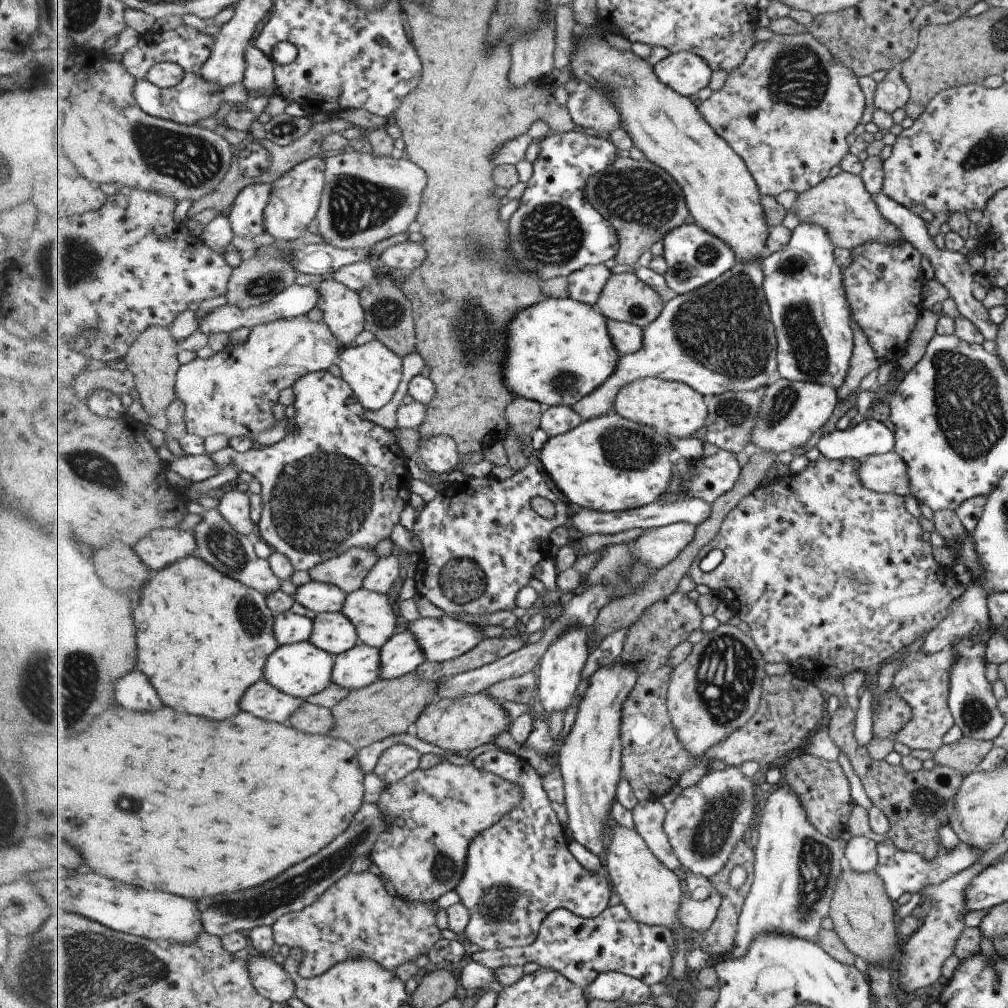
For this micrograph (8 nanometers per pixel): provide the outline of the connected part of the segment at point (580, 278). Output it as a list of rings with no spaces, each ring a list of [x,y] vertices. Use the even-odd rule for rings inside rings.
[[[602,265],[586,266],[568,278],[568,292],[571,299],[585,304],[598,304],[599,297],[611,278],[610,269]]]

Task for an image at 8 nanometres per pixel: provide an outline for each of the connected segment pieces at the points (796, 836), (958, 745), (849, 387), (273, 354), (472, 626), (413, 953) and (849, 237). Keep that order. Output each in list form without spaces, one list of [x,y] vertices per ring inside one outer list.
[[[784,783],[765,795],[755,847],[752,888],[739,919],[735,948],[726,962],[747,956],[751,942],[761,934],[783,932],[803,940],[817,940],[819,922],[829,913],[829,898],[841,870],[848,864],[843,856],[846,842],[829,839],[811,824],[801,798]]]
[[[960,737],[955,742],[941,745],[933,751],[931,760],[937,766],[943,765],[966,775],[976,770],[977,764],[983,760],[983,756],[992,747],[991,741],[985,742]]]
[[[852,326],[852,334],[853,348],[849,359],[849,368],[847,368],[847,376],[845,376],[843,384],[836,389],[839,402],[843,402],[847,396],[855,394],[859,389],[860,380],[871,370],[875,370],[880,363],[857,326]]]
[[[303,318],[279,319],[262,324],[250,331],[242,345],[227,345],[221,352],[207,359],[195,358],[179,368],[175,382],[175,394],[185,405],[183,421],[185,432],[207,438],[223,433],[230,437],[244,436],[253,441],[261,432],[269,430],[277,419],[273,418],[273,406],[278,403],[279,392],[294,387],[299,378],[312,371],[327,371],[339,358],[340,340],[327,328],[327,324],[303,320]]]
[[[449,615],[432,617],[419,617],[408,622],[407,630],[415,634],[419,646],[425,652],[427,661],[441,663],[473,650],[483,641],[483,628],[475,623],[455,620]]]
[[[349,872],[323,892],[315,904],[282,916],[272,928],[278,945],[303,950],[304,956],[298,966],[303,978],[321,976],[339,962],[353,958],[371,958],[387,970],[397,970],[429,954],[443,938],[437,926],[439,910],[438,905],[409,902],[409,899],[393,896],[383,880],[371,872]]]
[[[841,171],[834,177],[827,177],[813,189],[798,195],[790,211],[797,216],[801,224],[821,226],[827,232],[831,244],[837,248],[851,250],[855,246],[869,244],[869,242],[895,246],[897,242],[904,240],[899,230],[879,214],[875,202],[863,188],[860,176],[845,171]]]

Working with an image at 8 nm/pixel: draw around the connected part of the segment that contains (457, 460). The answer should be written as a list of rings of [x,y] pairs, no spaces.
[[[437,434],[425,440],[423,446],[420,446],[419,459],[432,473],[439,476],[445,476],[464,462],[456,440],[445,434]]]

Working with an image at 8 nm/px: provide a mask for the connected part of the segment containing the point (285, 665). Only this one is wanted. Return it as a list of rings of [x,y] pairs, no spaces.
[[[311,641],[299,642],[280,645],[275,652],[267,656],[263,680],[273,684],[277,690],[281,690],[285,694],[307,701],[307,698],[313,696],[313,694],[319,694],[327,686],[333,685],[333,670],[335,670],[334,655],[326,650],[321,650]]]

